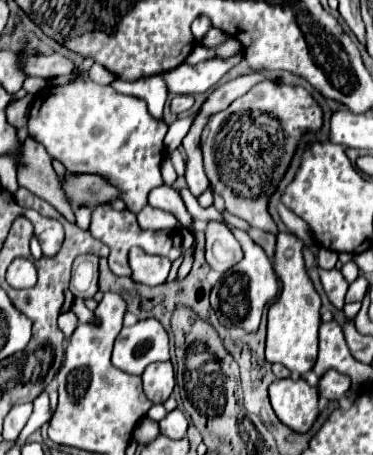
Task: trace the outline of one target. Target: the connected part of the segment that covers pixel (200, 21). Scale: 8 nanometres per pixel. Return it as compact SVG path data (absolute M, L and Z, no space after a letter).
M197 17L193 21L193 35L195 35L195 39L201 39L203 35L207 35L209 29L211 29L211 21L207 17Z

